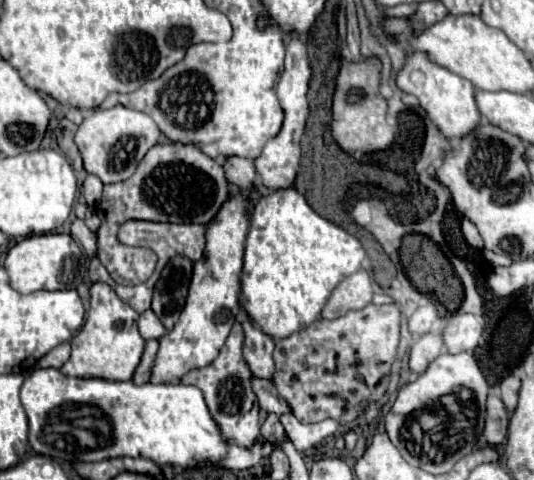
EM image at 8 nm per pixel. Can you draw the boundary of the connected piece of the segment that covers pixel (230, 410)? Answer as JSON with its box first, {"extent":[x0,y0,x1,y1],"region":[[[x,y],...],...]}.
{"extent":[181,324,259,448],"region":[[[233,324],[231,334],[221,348],[219,356],[207,366],[199,368],[195,372],[187,372],[187,376],[181,378],[183,384],[195,384],[207,402],[207,408],[213,416],[213,420],[219,424],[219,430],[223,432],[223,440],[233,442],[241,448],[251,448],[259,438],[259,404],[257,396],[251,390],[251,370],[243,362],[241,356],[243,350],[243,328],[241,324]]]}

